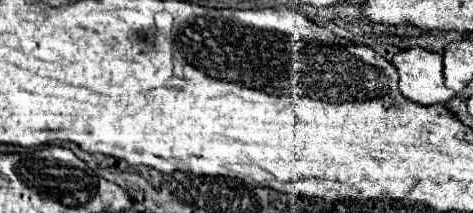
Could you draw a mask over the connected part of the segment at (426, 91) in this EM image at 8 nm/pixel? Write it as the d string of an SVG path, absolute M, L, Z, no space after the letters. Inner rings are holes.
M410 47L396 53L392 63L400 75L400 91L410 101L420 105L436 105L454 97L454 93L444 85L440 53Z

